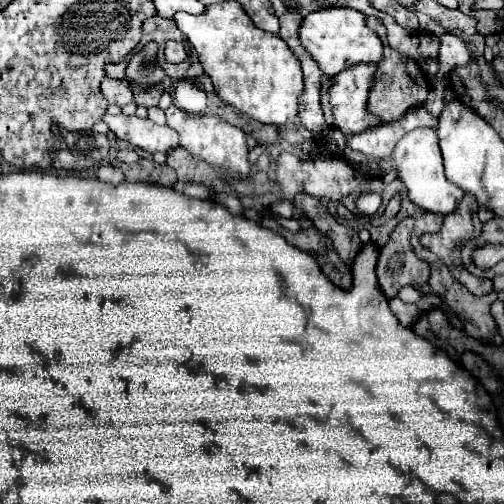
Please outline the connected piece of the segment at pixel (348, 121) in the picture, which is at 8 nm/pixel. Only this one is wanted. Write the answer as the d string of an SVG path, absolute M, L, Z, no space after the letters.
M356 64L340 72L330 86L330 104L334 112L334 124L344 134L356 134L360 130L380 124L380 116L368 110L368 96L374 84L376 64Z

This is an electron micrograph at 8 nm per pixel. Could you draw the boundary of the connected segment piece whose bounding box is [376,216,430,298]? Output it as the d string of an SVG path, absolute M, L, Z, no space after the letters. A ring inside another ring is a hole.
M408 216L390 234L390 240L380 248L380 258L376 264L378 284L388 298L396 298L398 290L406 284L422 288L430 278L430 264L420 260L410 244L414 220Z

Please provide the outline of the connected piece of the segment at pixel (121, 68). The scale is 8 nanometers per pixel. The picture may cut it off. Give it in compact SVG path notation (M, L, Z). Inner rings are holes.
M132 54L128 55L119 64L107 63L104 67L106 74L111 78L123 79L125 77L125 68L127 67L131 56Z

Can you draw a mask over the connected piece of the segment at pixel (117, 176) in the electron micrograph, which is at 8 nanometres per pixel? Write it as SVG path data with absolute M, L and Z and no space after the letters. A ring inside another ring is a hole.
M100 166L98 178L104 180L104 182L112 182L112 184L118 184L118 182L126 180L124 172L120 168L114 168L114 166Z

